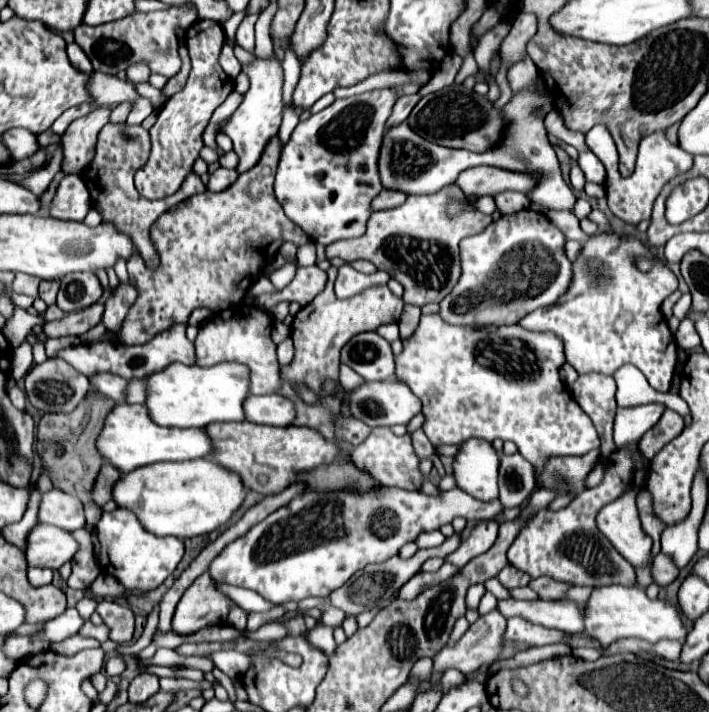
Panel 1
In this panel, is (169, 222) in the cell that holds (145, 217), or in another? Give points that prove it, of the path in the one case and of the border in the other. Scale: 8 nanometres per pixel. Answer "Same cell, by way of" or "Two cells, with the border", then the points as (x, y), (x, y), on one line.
Two cells, with the border (160, 261), (159, 253), (150, 235), (153, 224), (173, 206), (197, 194)

